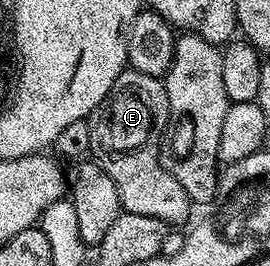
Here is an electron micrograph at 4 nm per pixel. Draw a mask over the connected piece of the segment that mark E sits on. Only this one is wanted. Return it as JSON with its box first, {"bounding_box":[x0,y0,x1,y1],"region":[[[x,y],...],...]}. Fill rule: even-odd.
{"bounding_box":[87,68,191,227],"region":[[[126,68],[125,72],[115,79],[111,91],[107,91],[103,103],[95,107],[95,111],[89,114],[87,120],[91,127],[89,153],[92,160],[101,165],[107,175],[111,175],[111,183],[115,183],[115,191],[119,191],[119,203],[124,212],[151,215],[151,219],[163,219],[170,227],[180,226],[177,225],[180,221],[188,219],[191,202],[187,191],[168,168],[161,166],[161,136],[165,133],[165,124],[171,120],[169,100],[162,78],[143,75],[139,71]]]}

